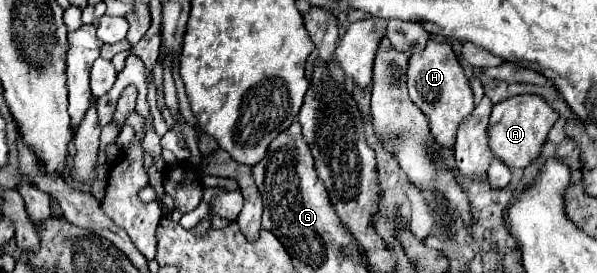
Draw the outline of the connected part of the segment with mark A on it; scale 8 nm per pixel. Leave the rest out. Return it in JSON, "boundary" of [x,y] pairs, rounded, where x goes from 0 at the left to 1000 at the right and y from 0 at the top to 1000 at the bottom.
{"boundary":[[[866,348],[859,363],[846,363],[832,377],[822,407],[819,538],[826,568],[836,575],[853,619],[879,619],[889,590],[903,575],[906,538],[916,516],[916,487],[933,436],[936,414],[899,348]]]}

